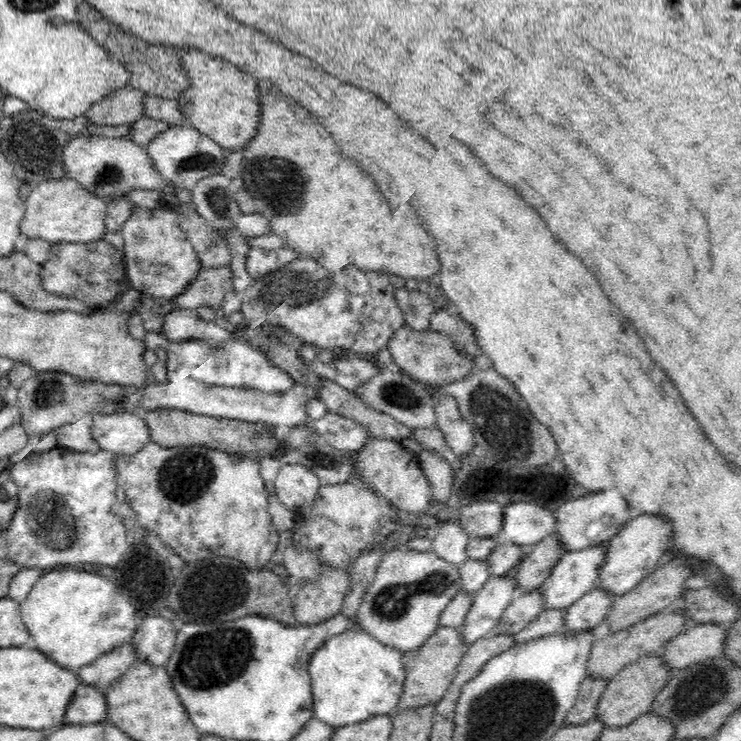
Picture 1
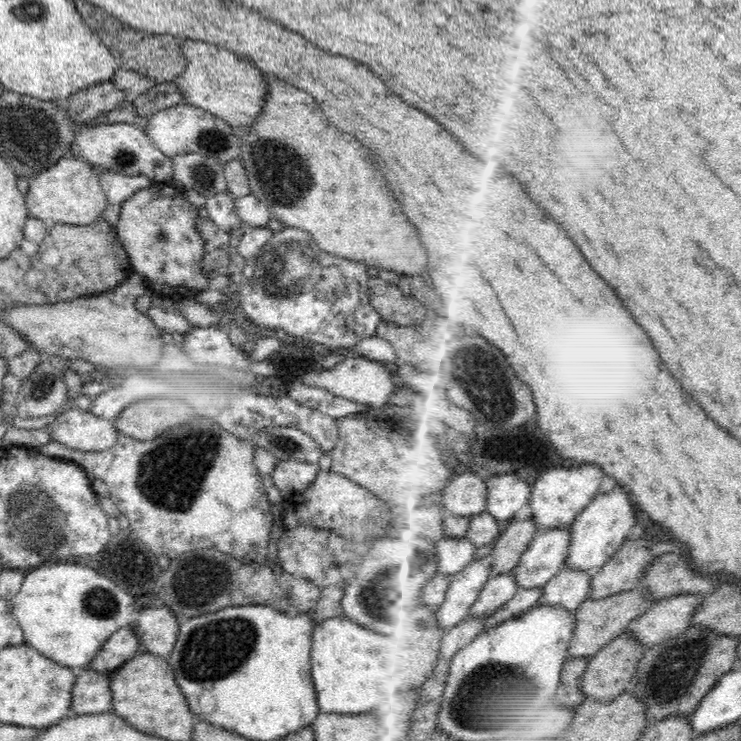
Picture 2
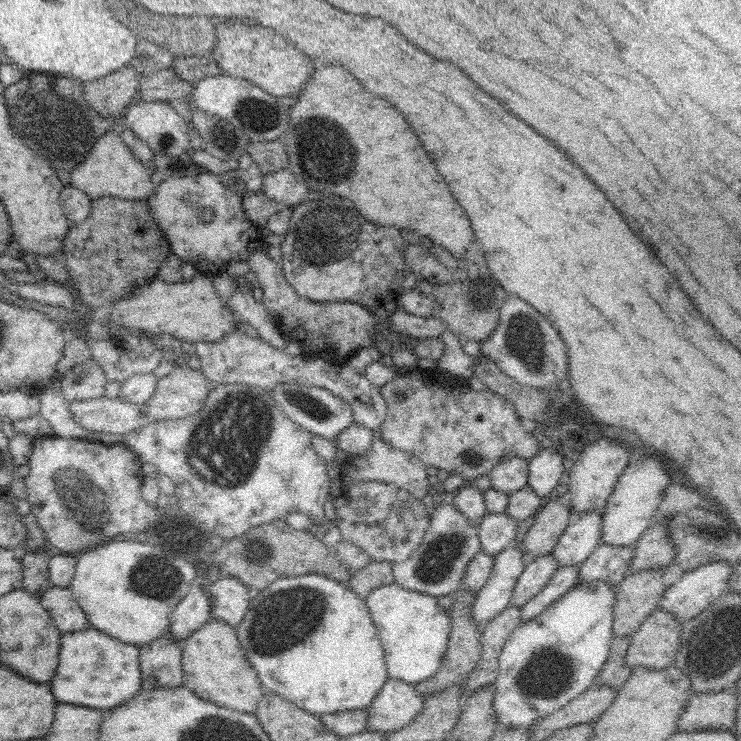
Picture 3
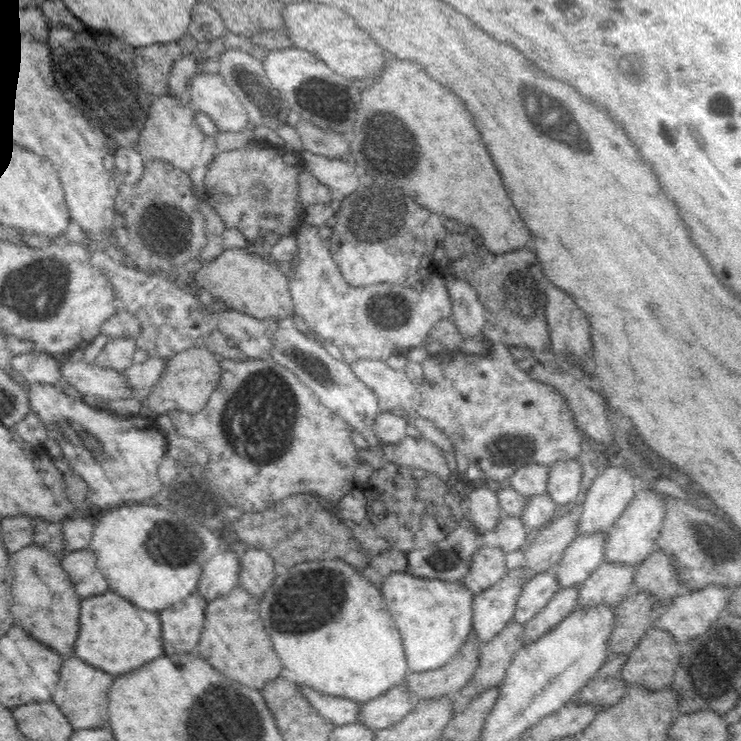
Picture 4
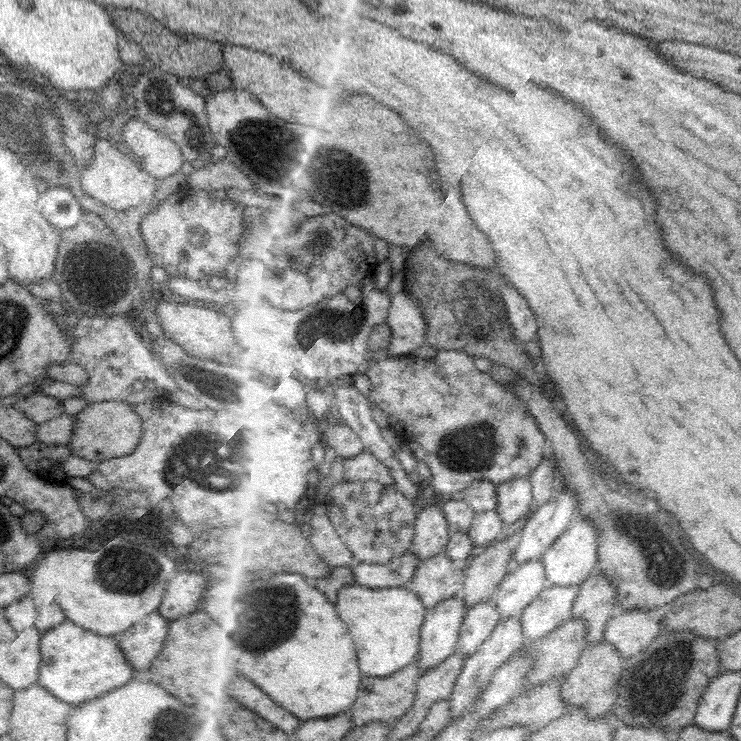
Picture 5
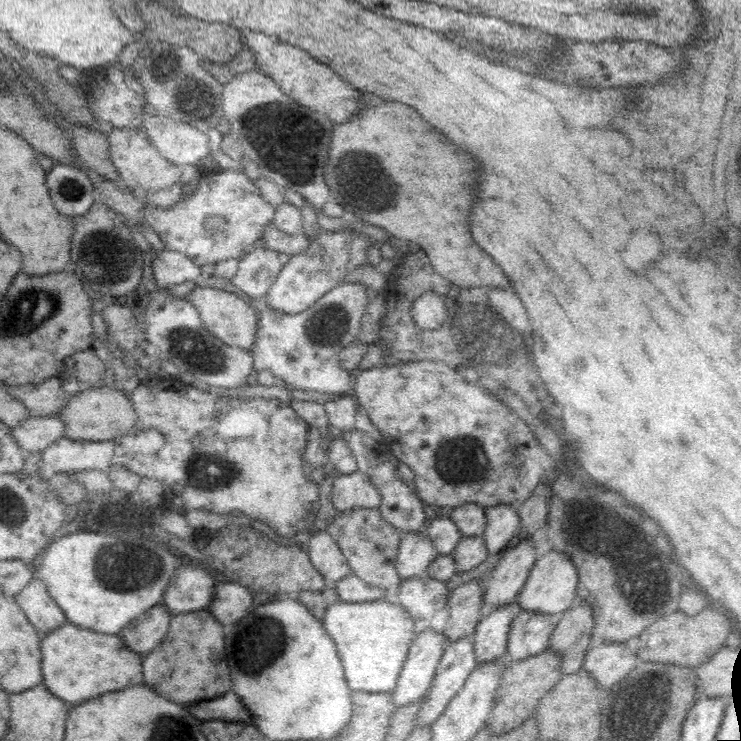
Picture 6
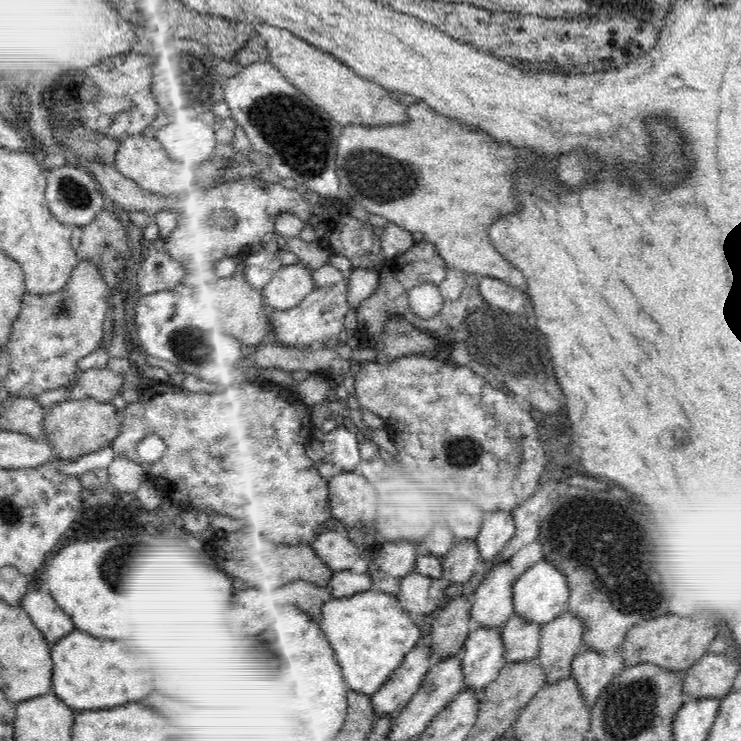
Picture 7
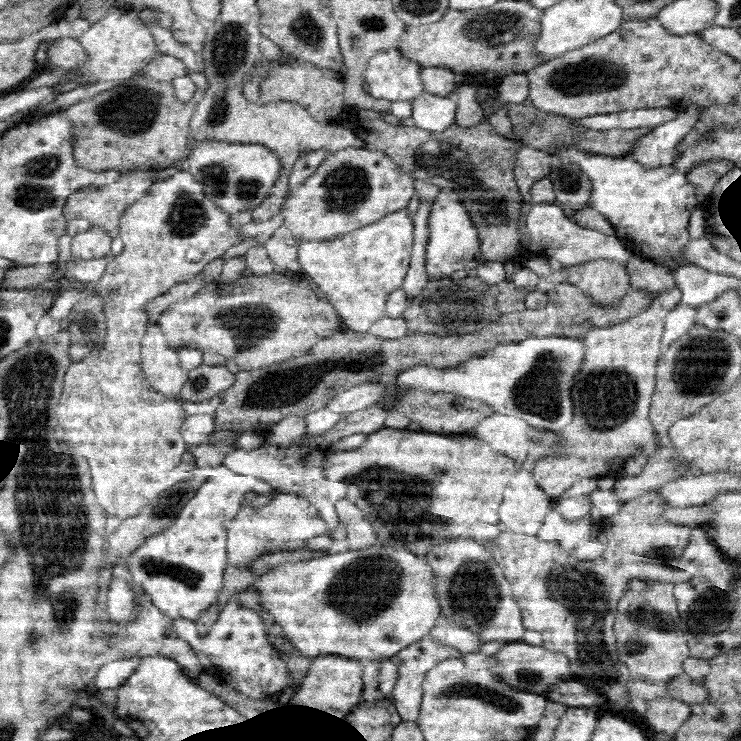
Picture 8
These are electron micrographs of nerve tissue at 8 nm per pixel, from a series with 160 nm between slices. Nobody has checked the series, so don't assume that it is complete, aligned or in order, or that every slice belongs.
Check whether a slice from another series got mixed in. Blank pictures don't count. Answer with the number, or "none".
8

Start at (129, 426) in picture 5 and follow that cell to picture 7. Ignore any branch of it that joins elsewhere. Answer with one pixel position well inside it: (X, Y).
(76, 427)

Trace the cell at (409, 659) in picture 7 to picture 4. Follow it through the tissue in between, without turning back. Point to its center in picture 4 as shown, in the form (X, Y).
(494, 610)

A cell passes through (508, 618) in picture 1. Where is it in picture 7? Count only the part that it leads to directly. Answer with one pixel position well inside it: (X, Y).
(444, 681)

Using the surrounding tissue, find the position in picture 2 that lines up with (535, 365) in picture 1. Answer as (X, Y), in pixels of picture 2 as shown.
(519, 332)

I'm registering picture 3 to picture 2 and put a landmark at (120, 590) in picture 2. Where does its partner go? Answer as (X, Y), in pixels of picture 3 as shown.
(175, 568)

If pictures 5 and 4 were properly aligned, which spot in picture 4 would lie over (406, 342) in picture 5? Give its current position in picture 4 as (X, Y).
(455, 333)

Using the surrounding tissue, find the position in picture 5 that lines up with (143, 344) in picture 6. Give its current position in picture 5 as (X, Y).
(134, 359)

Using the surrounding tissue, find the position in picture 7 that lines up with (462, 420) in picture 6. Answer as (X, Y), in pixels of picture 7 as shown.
(460, 414)

